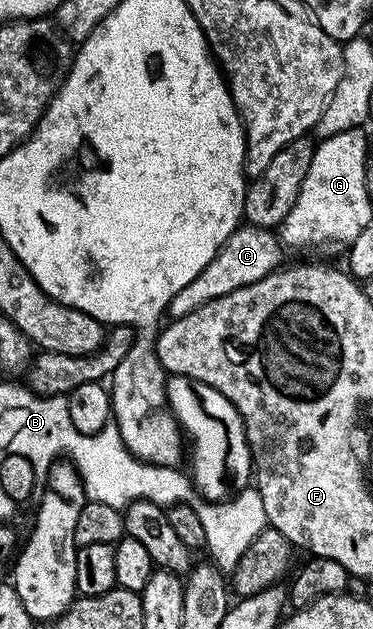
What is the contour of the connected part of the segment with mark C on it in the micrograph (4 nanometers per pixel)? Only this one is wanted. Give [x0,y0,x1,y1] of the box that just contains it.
[168,226,283,320]

